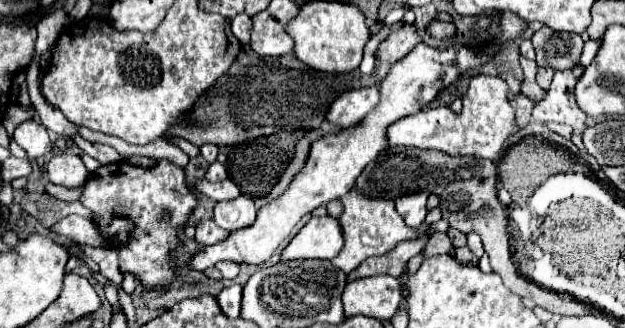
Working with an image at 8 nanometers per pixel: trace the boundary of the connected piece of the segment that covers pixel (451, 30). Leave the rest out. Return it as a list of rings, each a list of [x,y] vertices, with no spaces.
[[[433,22],[429,24],[429,30],[431,34],[435,34],[437,38],[443,38],[443,36],[453,36],[455,34],[455,26],[451,22]]]

